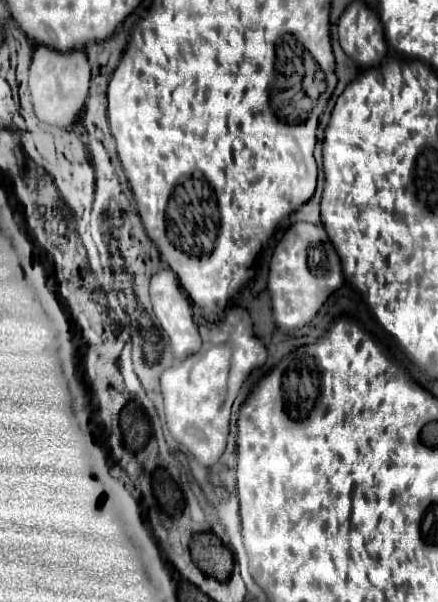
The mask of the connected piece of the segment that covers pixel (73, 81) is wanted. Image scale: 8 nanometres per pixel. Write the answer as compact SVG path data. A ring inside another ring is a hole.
M36 47L32 65L30 65L30 81L28 81L30 97L34 113L40 121L52 123L58 127L74 125L84 109L84 101L90 89L90 65L84 57L84 51L68 51L60 53L50 47Z

